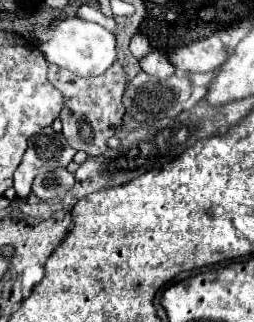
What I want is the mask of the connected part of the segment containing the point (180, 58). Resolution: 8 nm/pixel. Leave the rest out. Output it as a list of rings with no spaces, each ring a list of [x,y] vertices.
[[[213,34],[209,38],[195,40],[189,46],[173,48],[169,52],[169,60],[177,70],[187,74],[211,72],[217,70],[227,60],[227,52],[219,36]]]

